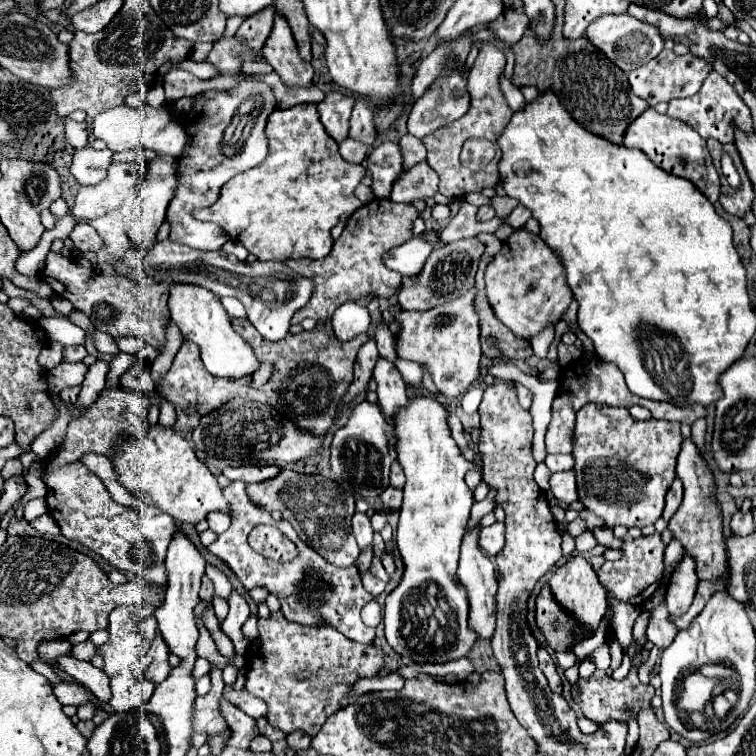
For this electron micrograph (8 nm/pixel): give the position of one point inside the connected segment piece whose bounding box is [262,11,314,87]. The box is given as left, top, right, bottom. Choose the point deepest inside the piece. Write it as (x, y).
(280, 50)

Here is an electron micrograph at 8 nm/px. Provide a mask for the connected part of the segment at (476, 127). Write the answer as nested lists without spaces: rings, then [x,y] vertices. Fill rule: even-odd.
[[[482,41],[482,49],[470,69],[470,77],[468,77],[468,91],[472,95],[470,101],[470,109],[466,111],[466,115],[462,115],[460,119],[436,129],[432,135],[428,135],[422,143],[428,149],[428,165],[432,169],[436,169],[436,173],[440,175],[440,193],[446,197],[466,197],[472,191],[482,191],[484,187],[496,187],[498,183],[498,161],[500,161],[500,153],[496,153],[496,157],[480,171],[470,171],[466,167],[462,167],[460,163],[460,149],[462,143],[470,137],[486,137],[488,141],[496,143],[496,139],[500,137],[500,133],[504,131],[504,127],[508,125],[510,117],[512,117],[512,109],[508,107],[504,93],[500,91],[500,77],[504,73],[506,67],[506,53],[502,47],[498,45],[490,45],[488,41]]]

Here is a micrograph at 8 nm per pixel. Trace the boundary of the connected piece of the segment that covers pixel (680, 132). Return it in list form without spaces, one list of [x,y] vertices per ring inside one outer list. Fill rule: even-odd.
[[[648,107],[648,111],[644,111],[644,115],[640,115],[640,119],[632,123],[632,127],[628,127],[628,135],[624,135],[624,145],[644,151],[658,167],[692,181],[712,203],[718,201],[720,177],[706,149],[706,141],[686,123],[680,123],[678,119],[672,119],[668,115],[660,115],[652,107]]]

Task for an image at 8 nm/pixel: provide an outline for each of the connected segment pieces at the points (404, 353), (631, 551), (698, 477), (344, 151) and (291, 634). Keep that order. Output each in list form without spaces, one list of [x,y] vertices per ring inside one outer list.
[[[476,287],[440,307],[428,311],[396,311],[394,315],[394,319],[400,323],[400,333],[396,335],[394,343],[398,357],[424,365],[432,375],[434,385],[446,397],[464,395],[470,385],[480,379],[480,317],[474,309],[474,297]]]
[[[656,531],[650,537],[622,537],[622,557],[614,563],[604,563],[598,571],[598,579],[604,585],[606,593],[616,597],[622,603],[630,605],[642,605],[652,597],[652,593],[658,589],[664,573],[664,551],[666,545],[660,539],[660,533]]]
[[[684,439],[682,451],[678,455],[678,477],[684,483],[684,501],[670,519],[668,527],[674,537],[682,543],[682,547],[696,559],[696,571],[702,581],[718,581],[726,571],[726,545],[722,535],[722,513],[718,503],[714,501],[714,477],[706,465],[706,461],[696,451],[692,439]]]
[[[346,139],[340,145],[340,155],[348,163],[362,163],[366,159],[366,155],[368,155],[368,147],[364,143],[356,143],[354,139]]]
[[[278,611],[272,613],[270,619],[258,619],[258,629],[260,629],[260,637],[252,641],[252,647],[244,657],[248,669],[244,687],[252,695],[268,703],[270,725],[278,727],[286,735],[296,729],[302,729],[310,737],[314,737],[316,731],[320,731],[320,727],[324,725],[324,719],[344,705],[344,701],[348,699],[348,687],[358,677],[378,675],[384,667],[384,655],[376,647],[350,641],[344,635],[340,635],[334,627],[304,627],[286,621]]]

